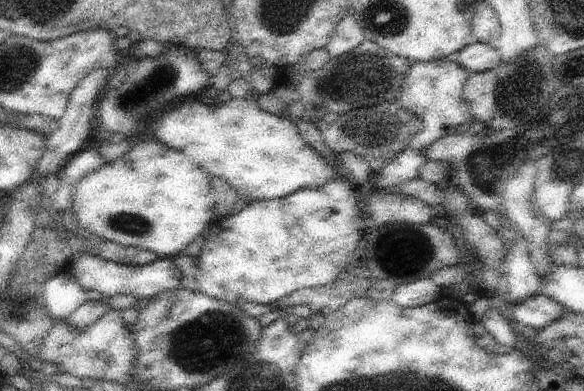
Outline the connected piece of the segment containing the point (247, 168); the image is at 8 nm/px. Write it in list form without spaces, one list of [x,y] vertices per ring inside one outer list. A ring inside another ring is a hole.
[[[185,98],[155,122],[151,136],[195,160],[209,178],[225,178],[237,196],[251,200],[279,200],[297,190],[317,190],[335,178],[349,178],[345,172],[341,174],[337,166],[327,164],[327,160],[299,136],[293,122],[285,116],[279,118],[263,112],[257,100],[259,98],[231,98],[219,106],[205,106],[195,98]]]

